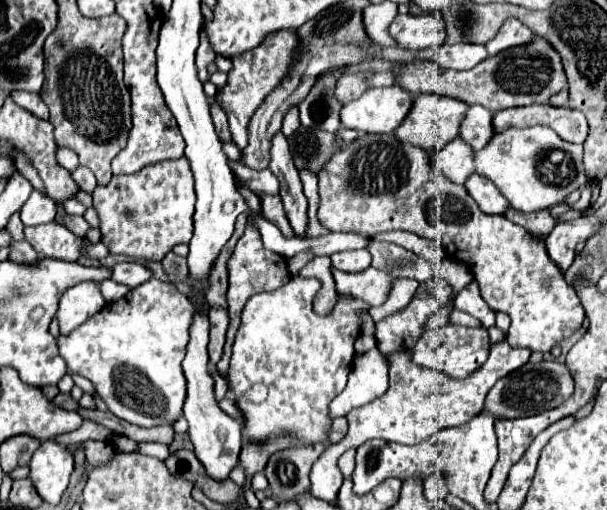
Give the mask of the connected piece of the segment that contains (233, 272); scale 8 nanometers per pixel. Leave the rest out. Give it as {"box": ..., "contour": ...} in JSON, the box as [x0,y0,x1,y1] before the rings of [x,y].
{"box":[217,224,291,378],"contour":[[[251,224],[247,226],[245,234],[241,236],[241,240],[237,242],[235,246],[235,252],[229,260],[229,290],[227,290],[227,304],[229,304],[229,316],[231,316],[231,322],[229,322],[229,330],[227,330],[227,342],[225,342],[225,350],[223,350],[223,356],[221,360],[217,362],[217,372],[227,378],[227,370],[229,370],[229,360],[231,360],[231,346],[235,342],[235,334],[237,334],[237,328],[241,324],[241,312],[243,312],[243,306],[245,302],[253,296],[253,294],[259,294],[259,292],[267,292],[267,290],[277,290],[279,286],[287,284],[291,280],[291,274],[289,274],[289,268],[287,268],[287,258],[283,258],[281,254],[275,254],[271,250],[267,250],[261,242],[261,234],[259,230],[255,230]]]}

